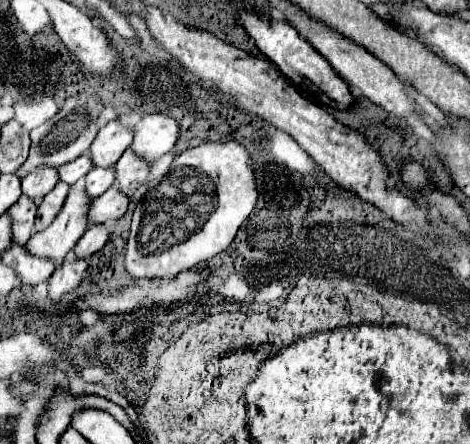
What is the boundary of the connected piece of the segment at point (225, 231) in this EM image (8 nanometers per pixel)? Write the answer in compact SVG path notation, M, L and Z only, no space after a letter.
M235 140L205 142L183 150L175 156L161 182L145 192L133 212L125 244L127 274L135 280L173 278L217 256L233 242L237 230L253 212L257 198L253 160Z

